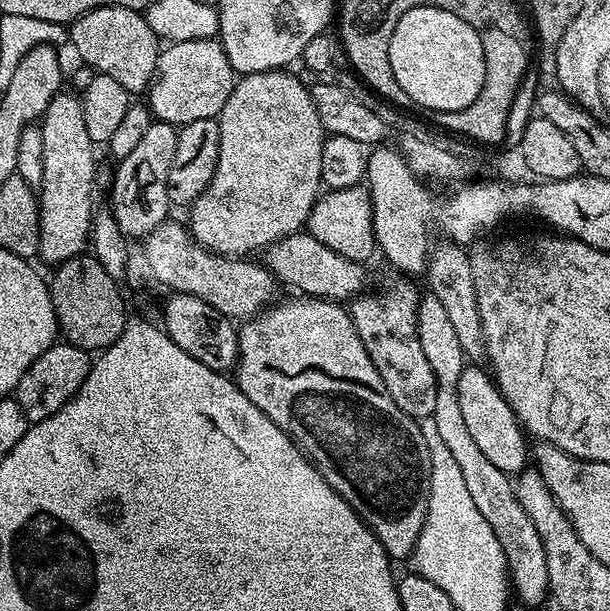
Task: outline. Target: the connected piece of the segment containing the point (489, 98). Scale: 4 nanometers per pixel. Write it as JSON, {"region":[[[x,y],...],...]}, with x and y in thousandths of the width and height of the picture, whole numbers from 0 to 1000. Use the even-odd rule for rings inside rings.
{"region":[[[793,46],[789,51],[789,72],[795,82],[795,131],[792,146],[785,146],[785,159],[766,172],[766,178],[752,178],[756,183],[756,211],[751,223],[759,224],[769,214],[762,227],[792,237],[798,227],[815,227],[820,236],[828,234],[831,201],[843,170],[844,155],[851,151],[854,134],[861,121],[870,111],[870,97],[861,85],[862,72],[856,65],[838,61],[818,47]]]}

